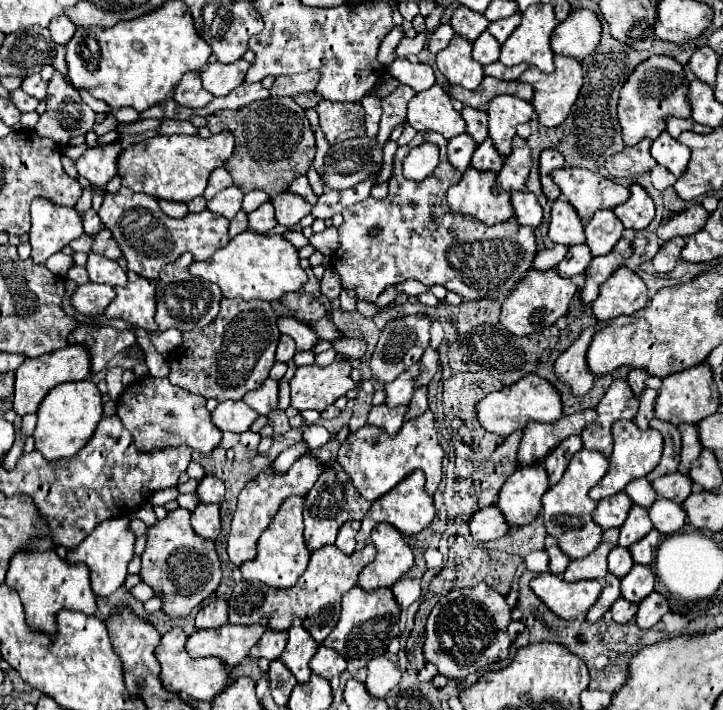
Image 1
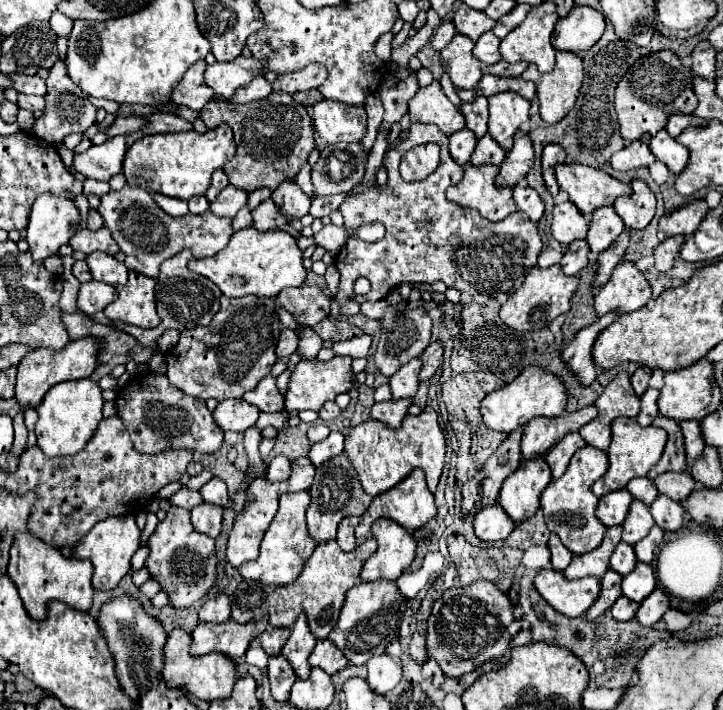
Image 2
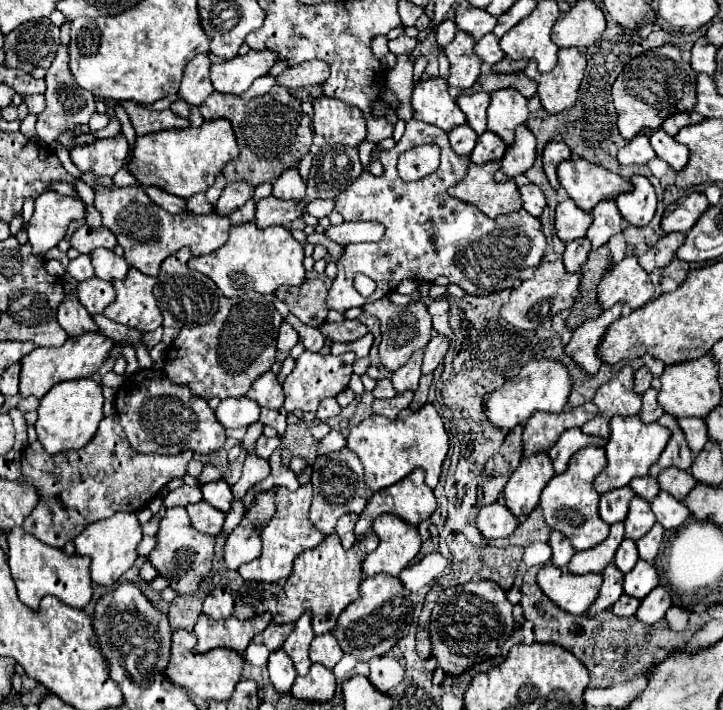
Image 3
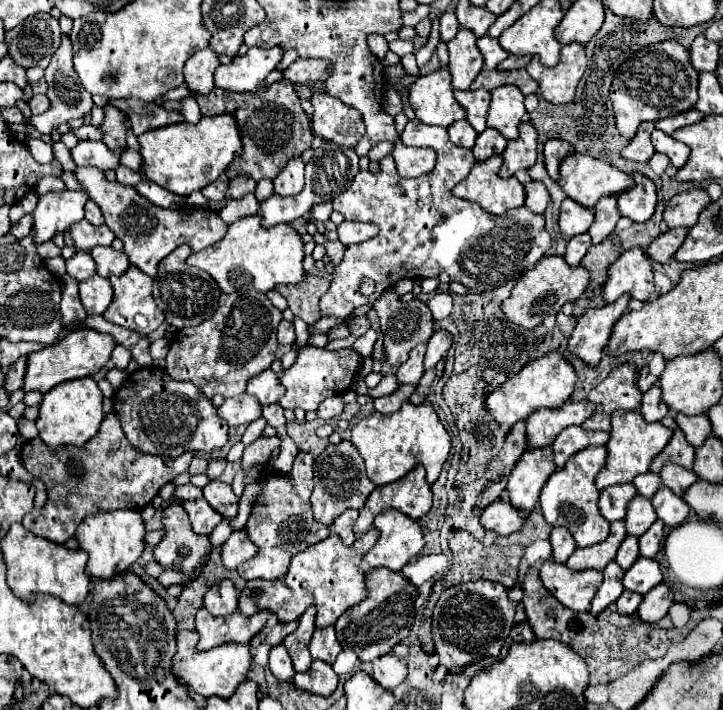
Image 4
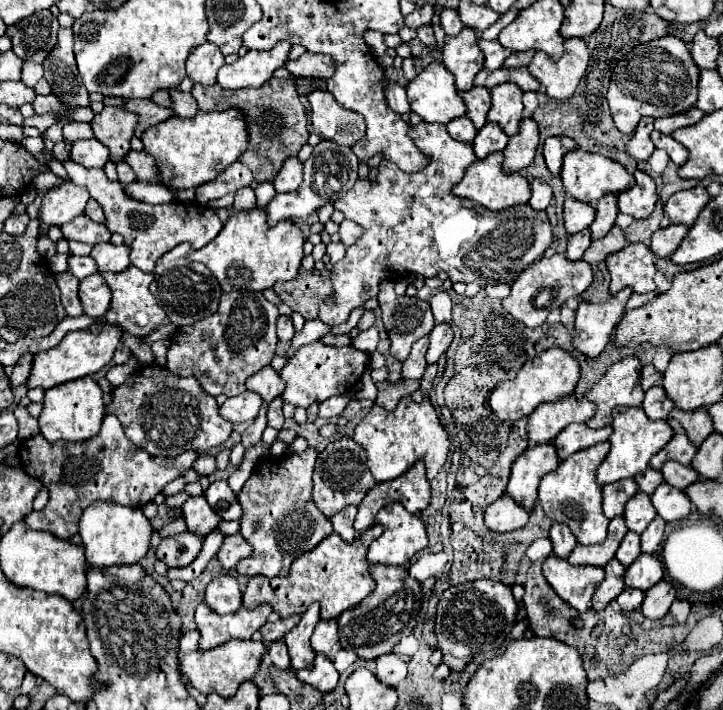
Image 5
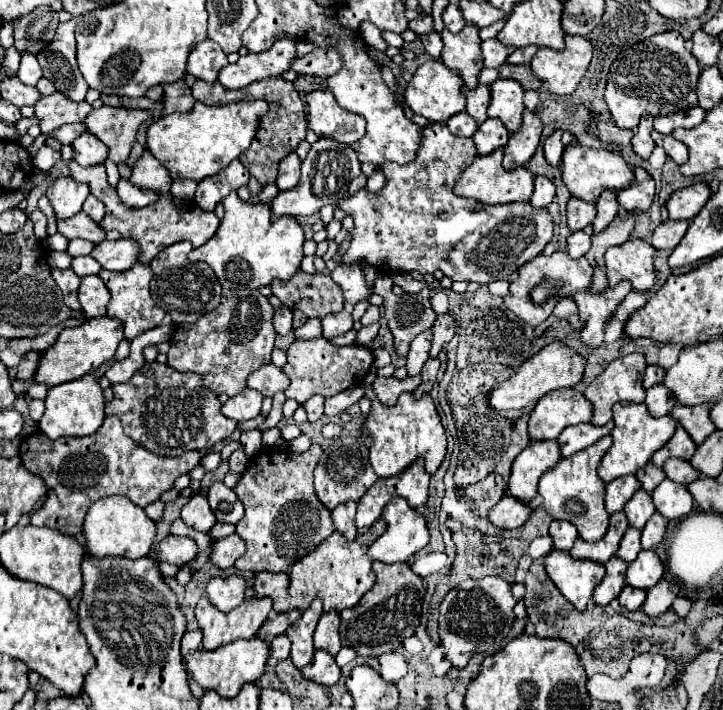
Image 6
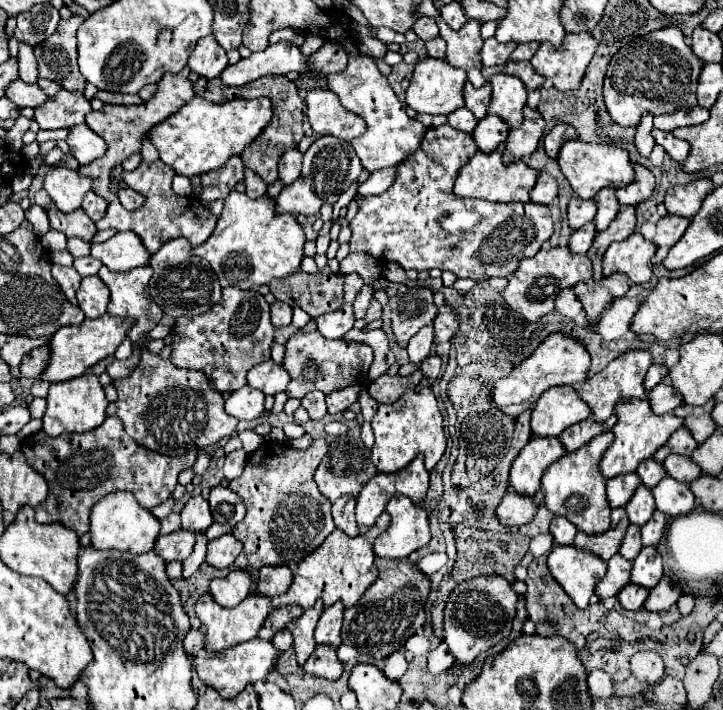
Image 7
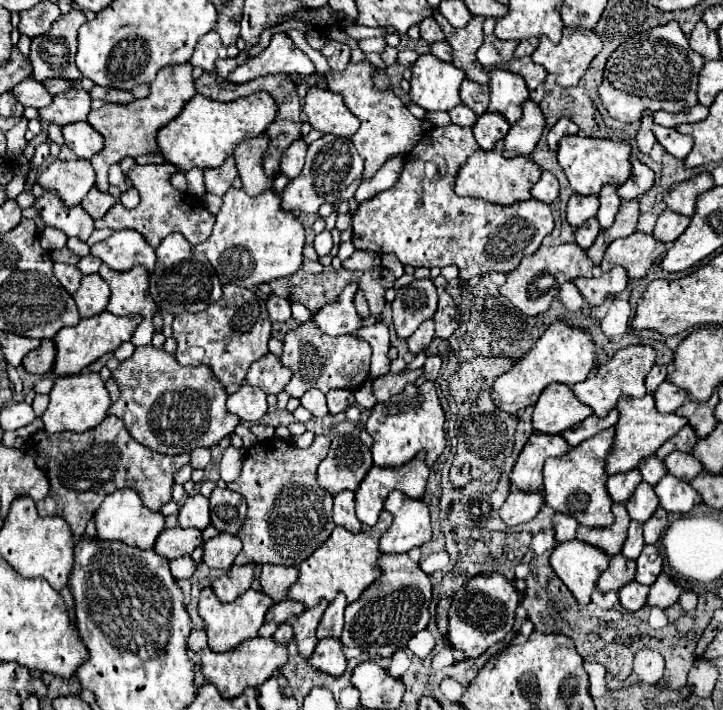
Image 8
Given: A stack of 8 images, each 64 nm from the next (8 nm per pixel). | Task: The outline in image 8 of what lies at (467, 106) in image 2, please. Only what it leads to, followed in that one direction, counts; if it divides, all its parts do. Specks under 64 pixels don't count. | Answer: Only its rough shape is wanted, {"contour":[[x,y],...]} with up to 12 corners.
{"contour":[[466,78],[460,96],[478,116],[488,108],[488,84]]}

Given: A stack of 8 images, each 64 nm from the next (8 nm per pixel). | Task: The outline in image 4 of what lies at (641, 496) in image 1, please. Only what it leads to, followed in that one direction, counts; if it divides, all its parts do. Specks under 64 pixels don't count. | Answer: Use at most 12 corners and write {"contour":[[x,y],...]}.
{"contour":[[646,472],[632,482],[638,494],[652,498],[662,486],[660,474]]}

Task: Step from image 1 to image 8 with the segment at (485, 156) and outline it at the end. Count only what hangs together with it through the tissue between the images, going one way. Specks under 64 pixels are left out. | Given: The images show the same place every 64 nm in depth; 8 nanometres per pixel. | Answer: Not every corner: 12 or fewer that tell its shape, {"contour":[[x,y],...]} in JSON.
{"contour":[[484,112],[472,130],[480,148],[492,150],[510,124],[500,112]]}

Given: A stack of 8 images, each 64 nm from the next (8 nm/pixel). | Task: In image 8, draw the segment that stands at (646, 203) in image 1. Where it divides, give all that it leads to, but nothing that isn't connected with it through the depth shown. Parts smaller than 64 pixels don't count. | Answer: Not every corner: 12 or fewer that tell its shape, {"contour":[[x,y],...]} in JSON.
{"contour":[[632,160],[630,178],[618,186],[622,200],[640,198],[654,184],[654,172]]}

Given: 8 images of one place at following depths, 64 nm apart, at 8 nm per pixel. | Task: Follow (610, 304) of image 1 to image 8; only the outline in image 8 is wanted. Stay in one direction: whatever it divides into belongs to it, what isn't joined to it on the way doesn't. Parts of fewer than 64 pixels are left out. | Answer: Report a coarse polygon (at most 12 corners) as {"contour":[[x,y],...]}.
{"contour":[[634,232],[614,240],[604,252],[600,270],[620,264],[630,280],[664,254],[664,242]]}

